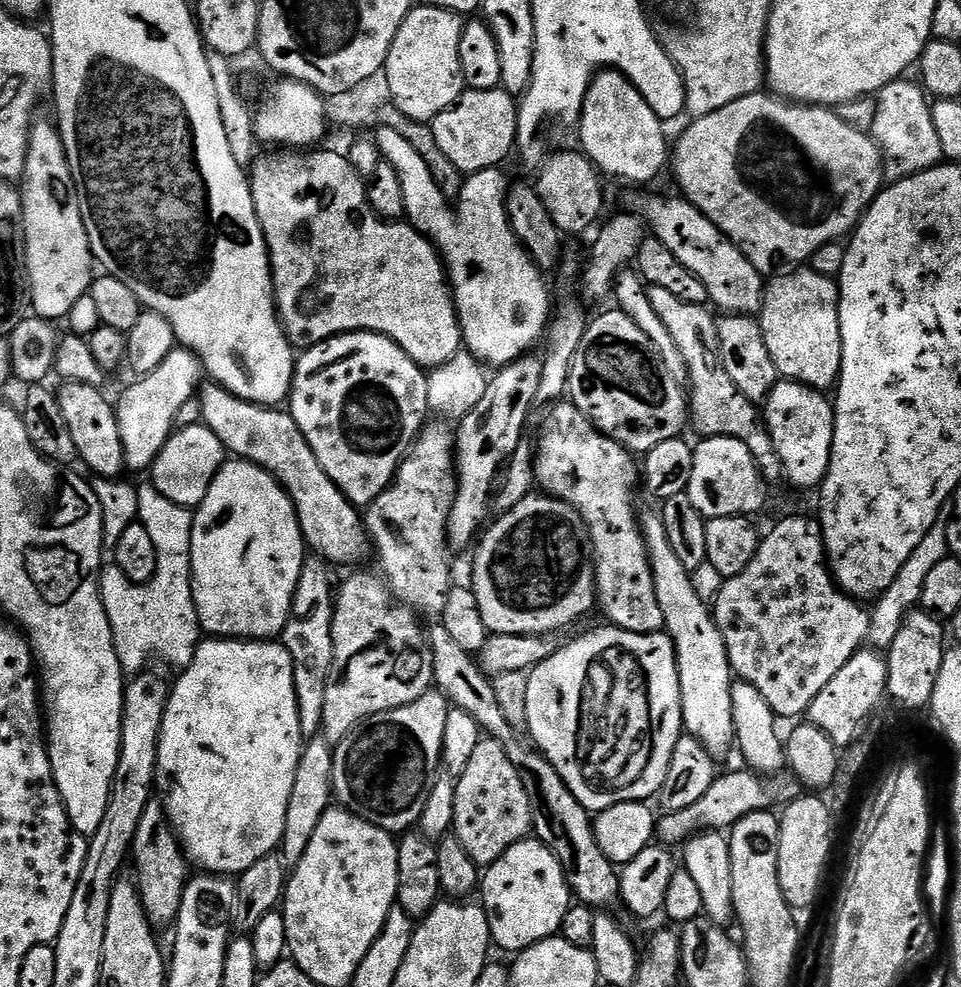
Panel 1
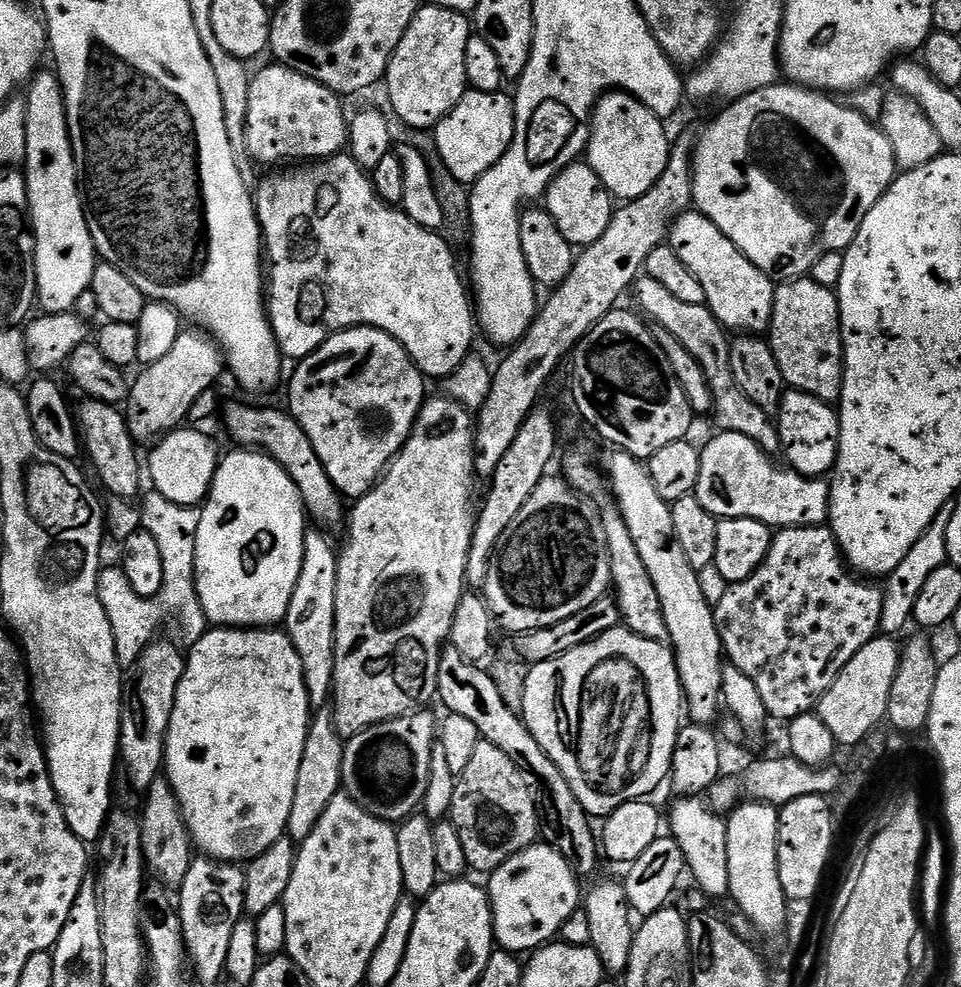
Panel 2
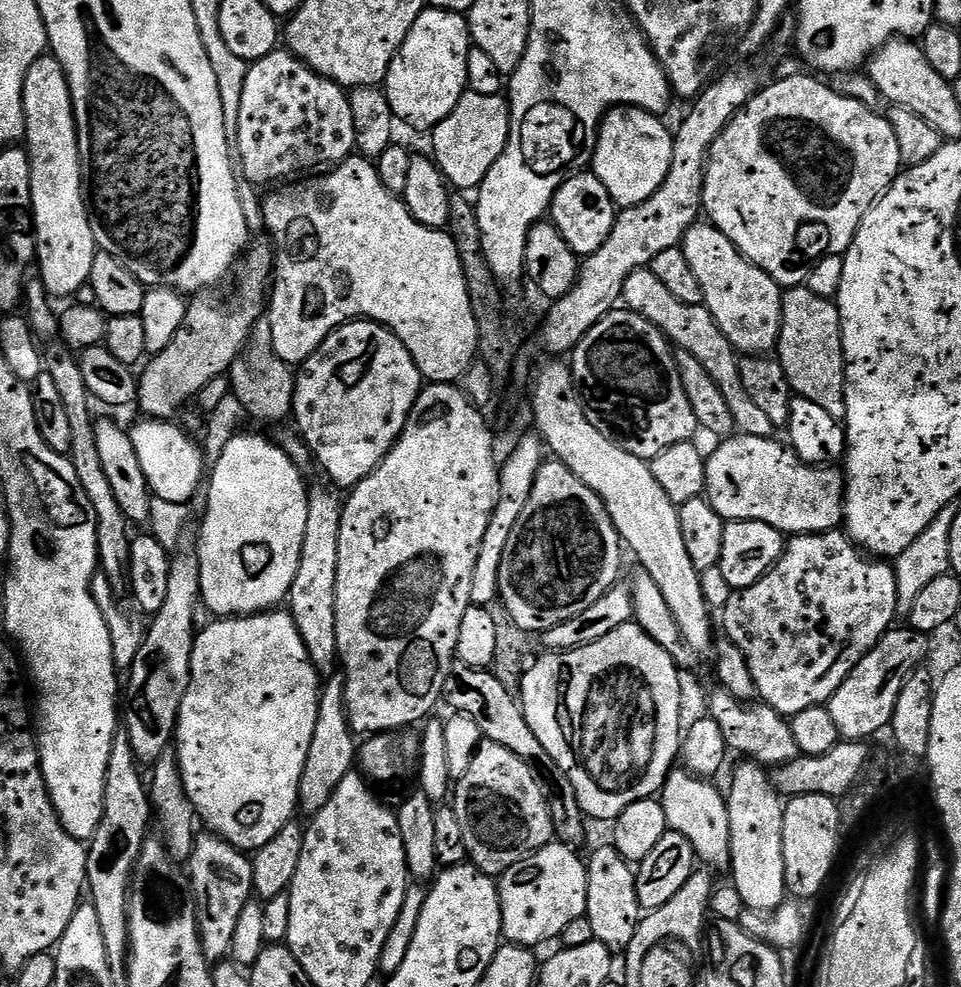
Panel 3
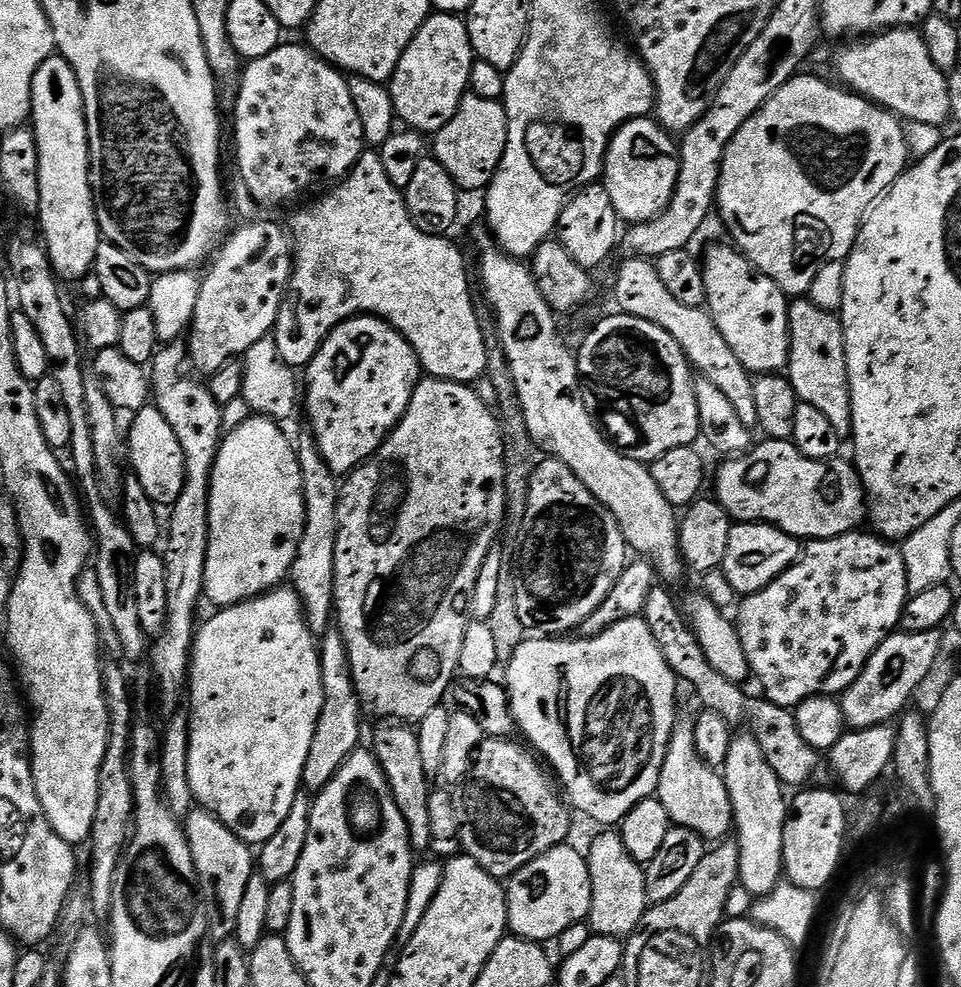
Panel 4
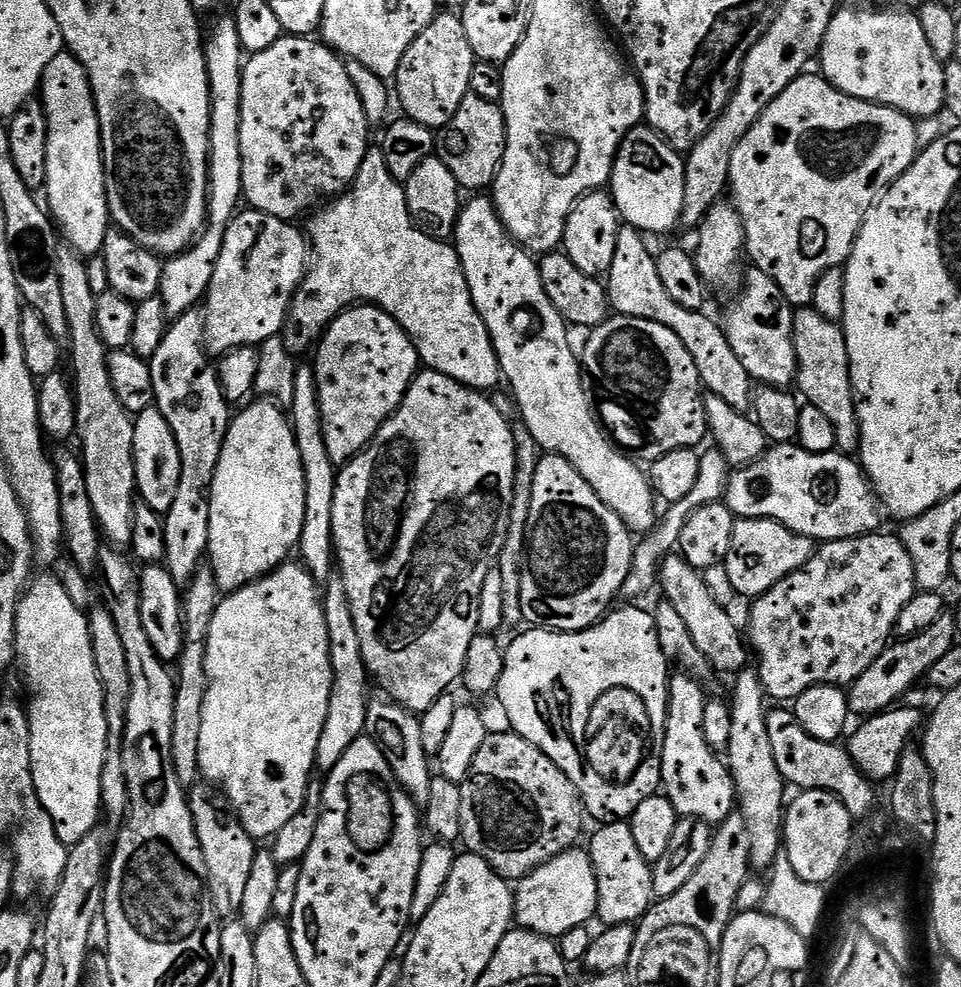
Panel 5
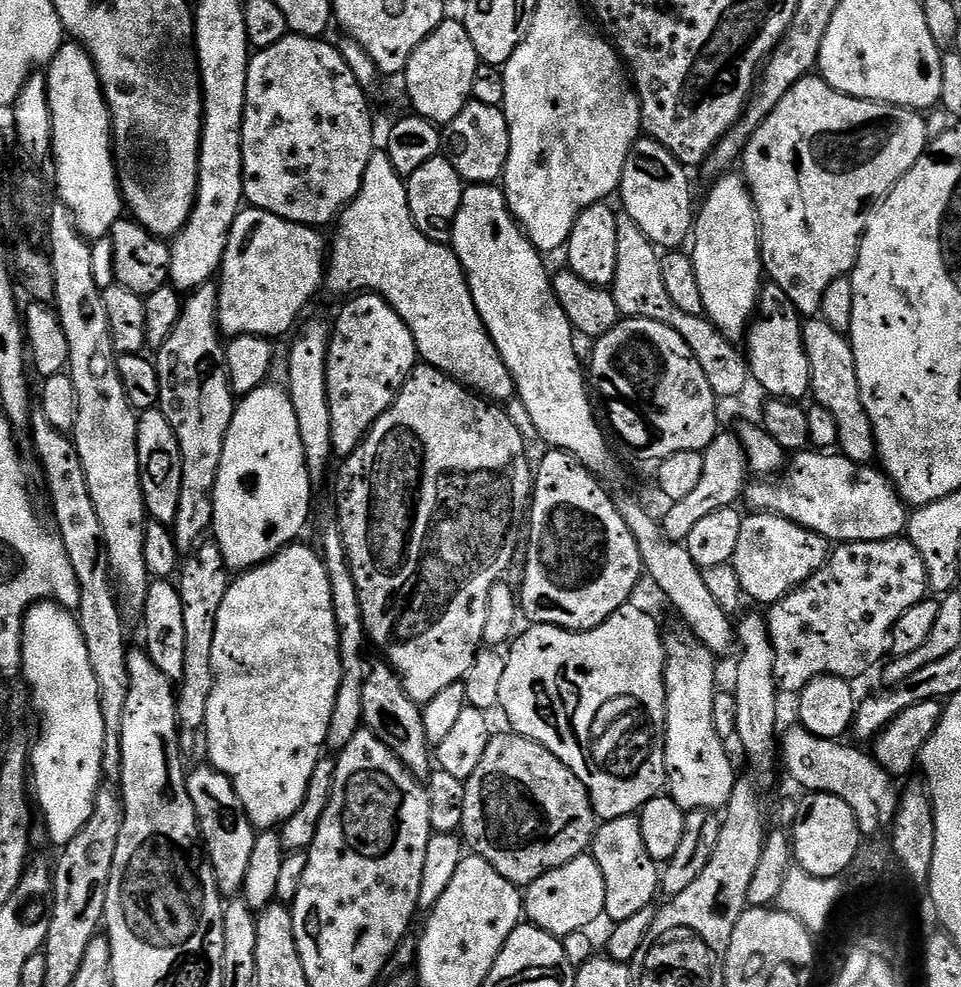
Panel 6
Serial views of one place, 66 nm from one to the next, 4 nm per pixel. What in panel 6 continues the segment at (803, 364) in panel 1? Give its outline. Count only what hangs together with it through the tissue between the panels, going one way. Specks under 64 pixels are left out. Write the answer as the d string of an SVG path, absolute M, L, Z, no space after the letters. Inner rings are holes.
M808 318L803 321L804 350L810 364L810 396L813 401L822 406L834 416L838 428L838 452L848 460L865 466L874 460L874 441L872 427L868 415L864 413L858 378L854 366L852 341L845 333L834 330L822 318Z

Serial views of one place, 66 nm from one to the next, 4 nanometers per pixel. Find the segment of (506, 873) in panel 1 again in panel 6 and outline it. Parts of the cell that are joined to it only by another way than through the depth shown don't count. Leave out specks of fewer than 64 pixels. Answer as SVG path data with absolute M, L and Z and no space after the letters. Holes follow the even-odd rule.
M585 854L542 874L542 878L523 889L522 899L527 923L563 938L566 934L591 929L591 924L604 916L606 884L602 882L602 870L598 870L596 859Z

